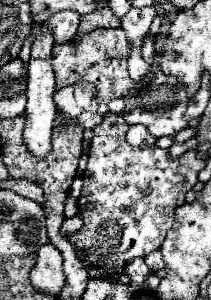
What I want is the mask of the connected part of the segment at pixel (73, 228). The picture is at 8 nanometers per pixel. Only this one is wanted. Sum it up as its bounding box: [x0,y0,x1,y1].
[61,214,83,235]

